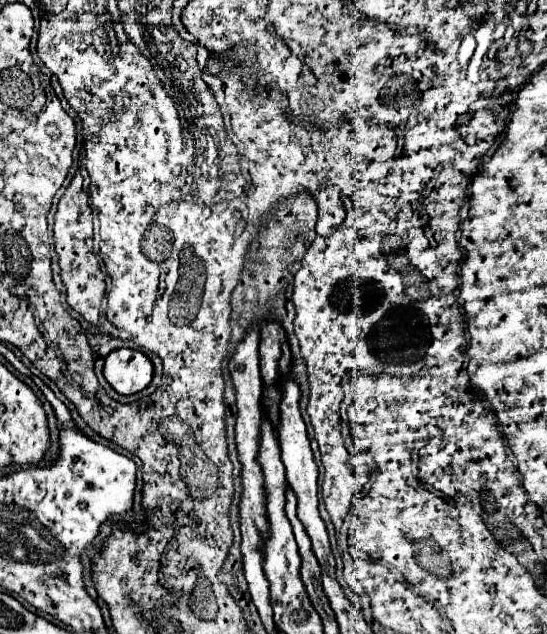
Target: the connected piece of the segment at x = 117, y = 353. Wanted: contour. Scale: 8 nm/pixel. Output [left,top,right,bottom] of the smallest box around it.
[103,349,153,395]

